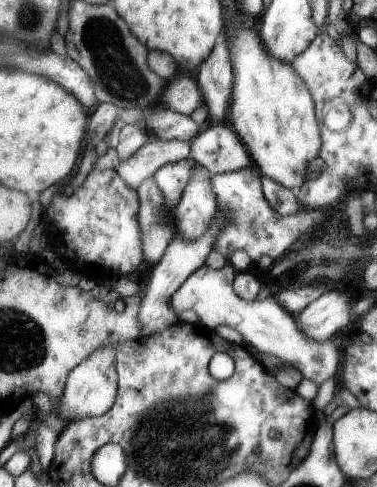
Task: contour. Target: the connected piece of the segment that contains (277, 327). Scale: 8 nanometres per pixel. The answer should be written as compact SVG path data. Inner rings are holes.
M228 261L218 270L203 265L194 270L188 279L171 298L171 308L180 315L187 310L193 310L199 318L201 327L216 330L218 326L230 326L242 334L246 348L254 348L266 356L276 356L285 365L300 372L302 378L310 379L317 384L333 378L340 368L340 352L332 340L316 342L308 338L295 323L295 317L290 315L272 297L264 300L247 302L235 294L235 275L237 270Z

